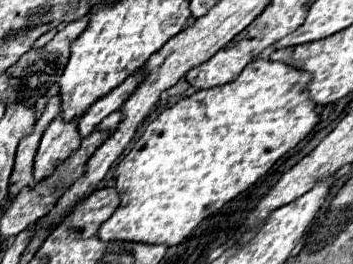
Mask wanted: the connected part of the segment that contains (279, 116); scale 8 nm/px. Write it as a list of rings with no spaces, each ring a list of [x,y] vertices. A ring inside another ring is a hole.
[[[253,60],[235,82],[195,92],[151,120],[143,136],[117,166],[121,204],[99,228],[103,241],[145,242],[175,246],[205,218],[215,216],[235,196],[253,186],[281,156],[293,150],[319,124],[317,104],[307,94],[311,74],[271,60]]]

